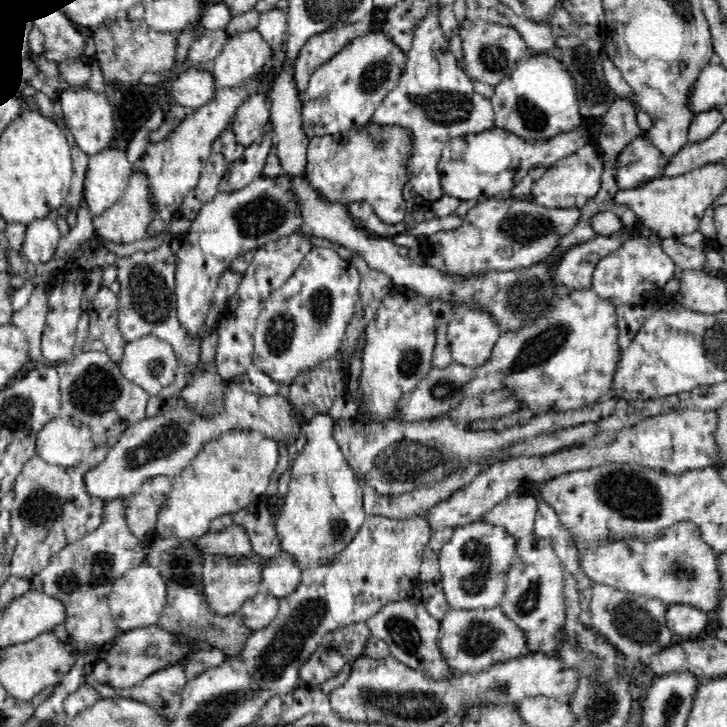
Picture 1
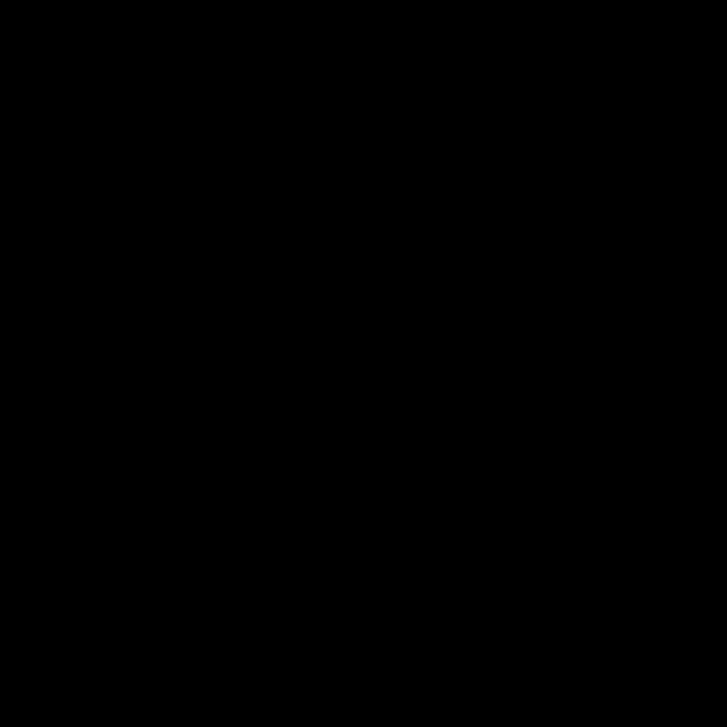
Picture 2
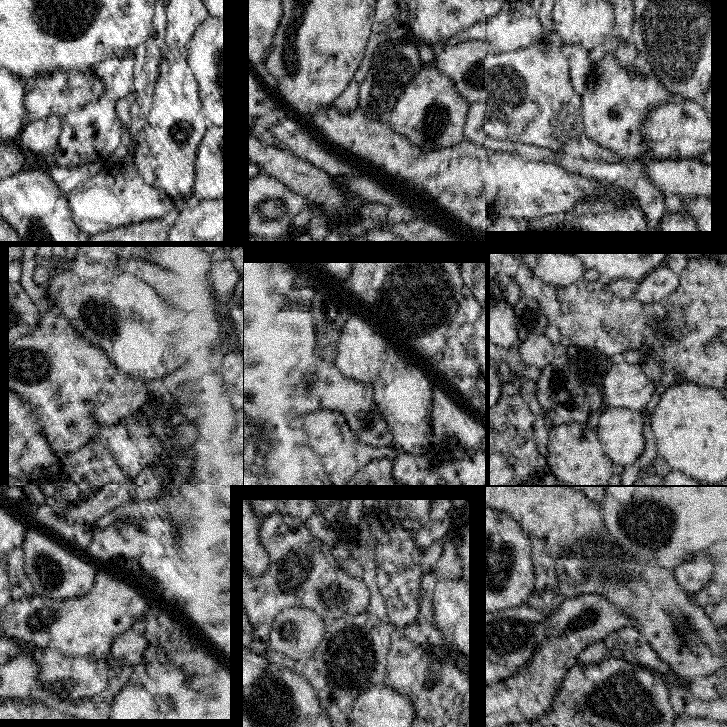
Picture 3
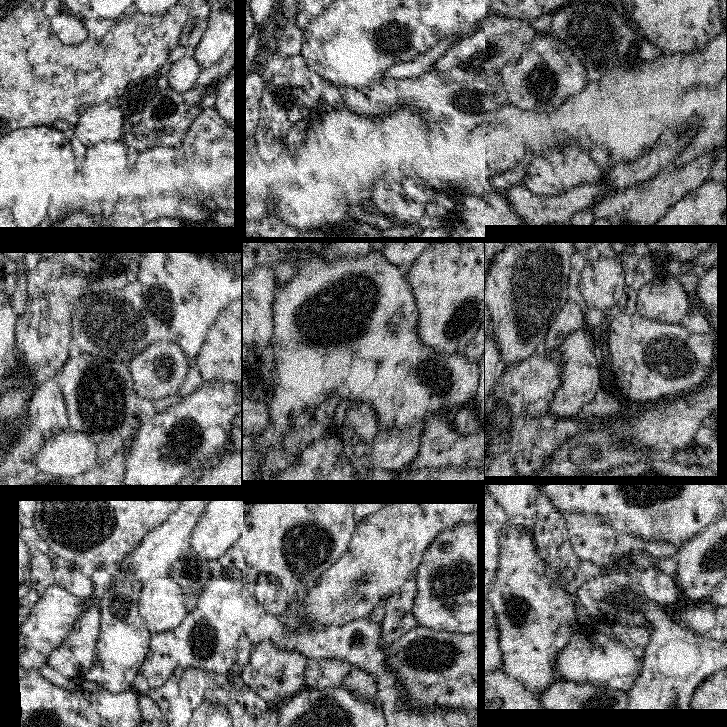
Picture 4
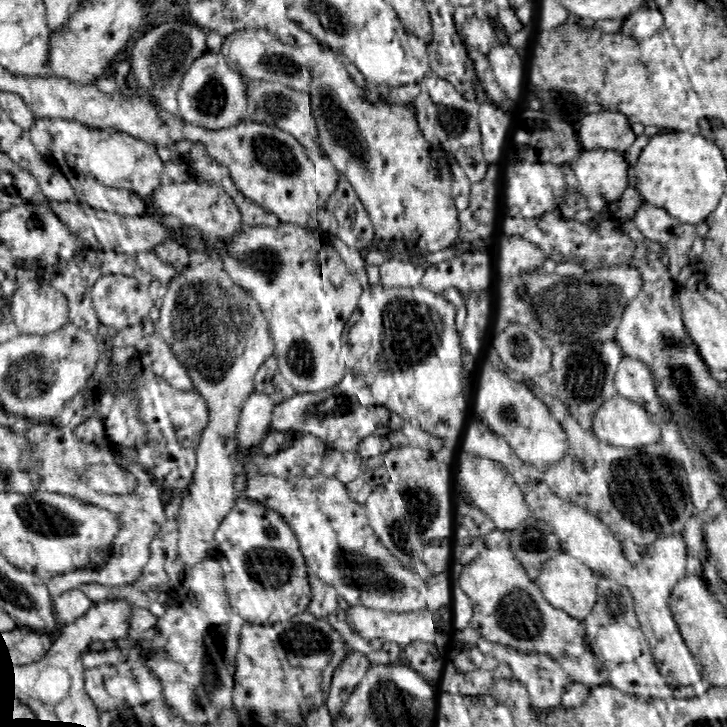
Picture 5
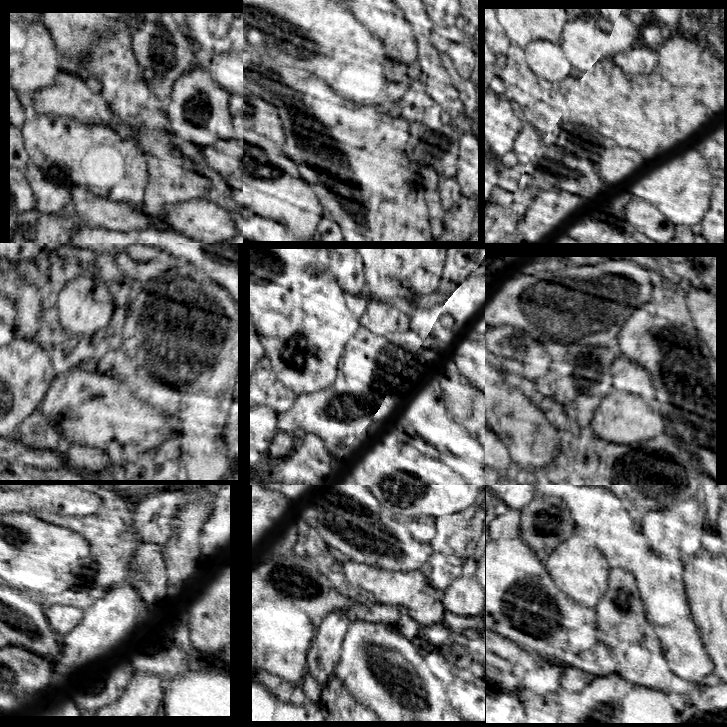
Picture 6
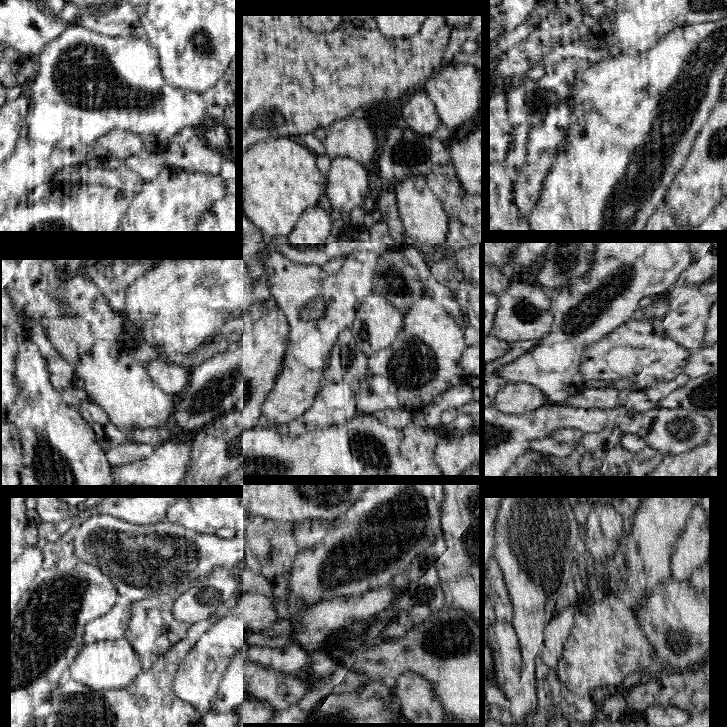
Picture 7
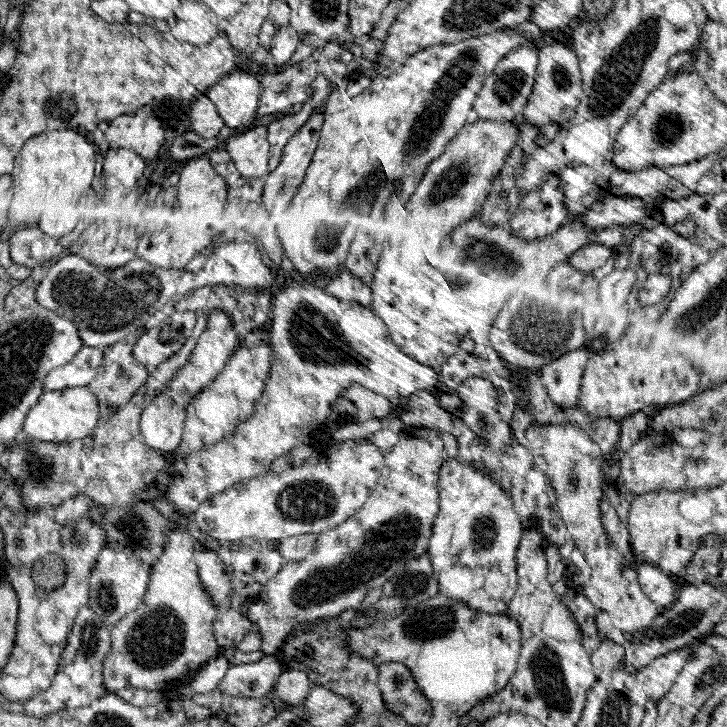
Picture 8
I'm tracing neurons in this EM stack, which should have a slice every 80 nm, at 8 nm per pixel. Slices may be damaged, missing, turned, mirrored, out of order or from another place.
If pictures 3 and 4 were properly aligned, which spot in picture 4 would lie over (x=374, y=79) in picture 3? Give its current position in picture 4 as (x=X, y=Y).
(x=613, y=39)

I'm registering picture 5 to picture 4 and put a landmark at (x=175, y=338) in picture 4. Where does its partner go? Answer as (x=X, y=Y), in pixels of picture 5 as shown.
(x=511, y=322)

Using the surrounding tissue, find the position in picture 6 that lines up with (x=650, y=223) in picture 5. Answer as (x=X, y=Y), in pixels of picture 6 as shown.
(x=648, y=221)

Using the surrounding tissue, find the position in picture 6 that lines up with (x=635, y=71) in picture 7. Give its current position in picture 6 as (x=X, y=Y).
(x=358, y=114)

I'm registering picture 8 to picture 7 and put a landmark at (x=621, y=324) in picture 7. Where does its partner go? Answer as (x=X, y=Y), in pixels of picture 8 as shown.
(x=649, y=95)

